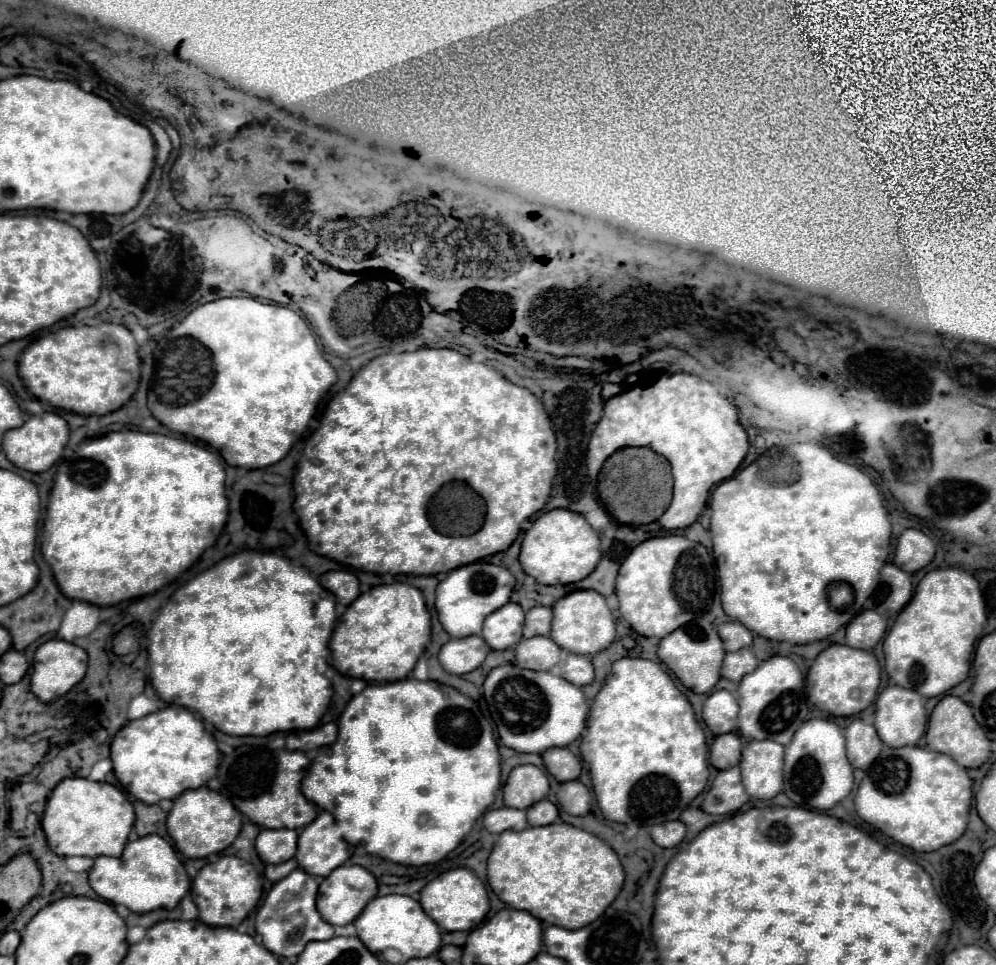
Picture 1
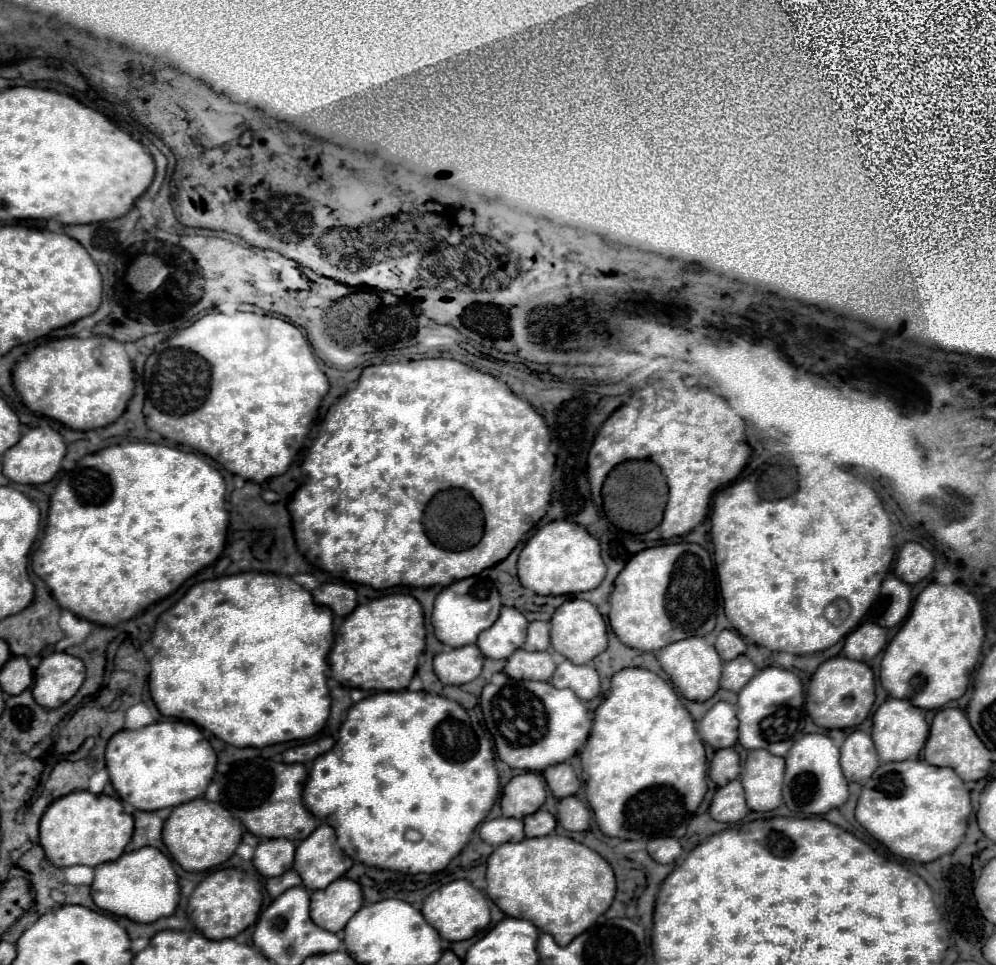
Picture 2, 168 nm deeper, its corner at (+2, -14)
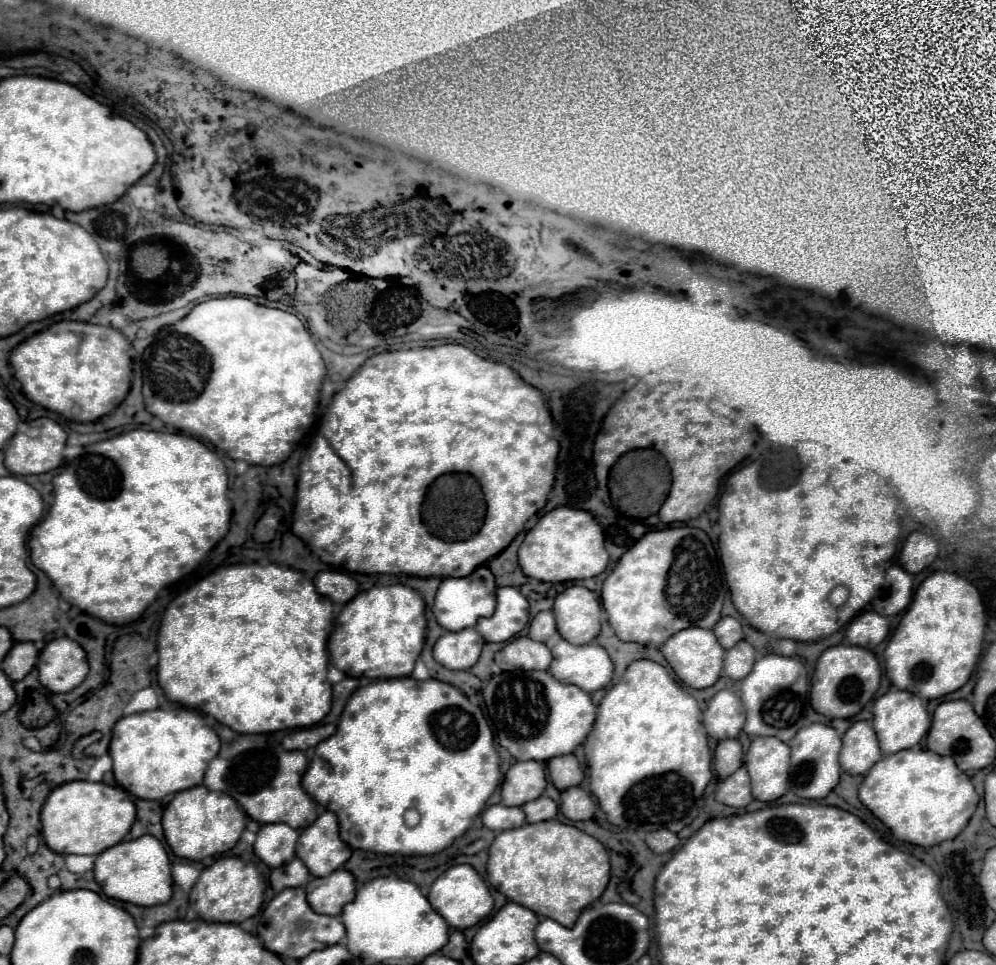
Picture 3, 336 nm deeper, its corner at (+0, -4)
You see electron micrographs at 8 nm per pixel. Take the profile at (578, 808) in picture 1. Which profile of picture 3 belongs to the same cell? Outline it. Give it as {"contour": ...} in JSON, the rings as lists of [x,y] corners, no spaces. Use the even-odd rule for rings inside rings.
{"contour":[[[575,786],[575,788],[567,788],[561,792],[561,812],[573,822],[591,820],[595,814],[595,804],[585,790]]]}

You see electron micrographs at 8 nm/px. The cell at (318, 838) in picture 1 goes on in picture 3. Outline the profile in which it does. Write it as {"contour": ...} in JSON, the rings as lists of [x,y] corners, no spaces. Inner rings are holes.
{"contour":[[[323,812],[315,824],[307,826],[297,842],[297,858],[303,860],[303,864],[307,864],[309,872],[313,876],[329,876],[333,870],[341,868],[351,856],[351,848],[339,838],[339,824],[337,824],[337,816],[333,812]]]}

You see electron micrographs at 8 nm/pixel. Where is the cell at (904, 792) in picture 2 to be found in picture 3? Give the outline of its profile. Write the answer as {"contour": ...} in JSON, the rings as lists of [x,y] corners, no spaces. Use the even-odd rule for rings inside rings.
{"contour":[[[901,750],[897,754],[881,758],[865,776],[863,784],[859,786],[859,800],[893,832],[897,840],[911,842],[917,846],[935,846],[943,840],[955,838],[973,816],[979,796],[965,772],[961,772],[951,760],[951,756],[939,756],[929,750]]]}

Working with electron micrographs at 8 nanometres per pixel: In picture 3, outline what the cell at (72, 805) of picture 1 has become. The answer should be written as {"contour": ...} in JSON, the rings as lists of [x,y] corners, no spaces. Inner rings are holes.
{"contour":[[[75,780],[57,786],[41,810],[42,836],[57,854],[99,854],[123,840],[135,822],[135,804],[119,786]]]}

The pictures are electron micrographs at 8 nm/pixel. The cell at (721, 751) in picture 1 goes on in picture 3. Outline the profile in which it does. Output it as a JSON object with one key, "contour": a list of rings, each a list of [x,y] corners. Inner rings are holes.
{"contour":[[[721,740],[715,748],[715,772],[719,780],[725,780],[733,772],[737,772],[743,764],[743,750],[737,740]]]}

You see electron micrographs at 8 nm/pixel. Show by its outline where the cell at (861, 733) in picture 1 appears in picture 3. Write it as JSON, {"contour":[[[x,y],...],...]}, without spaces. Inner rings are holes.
{"contour":[[[869,720],[855,722],[843,736],[843,748],[839,754],[841,770],[847,774],[867,774],[869,768],[881,758],[879,742]]]}

